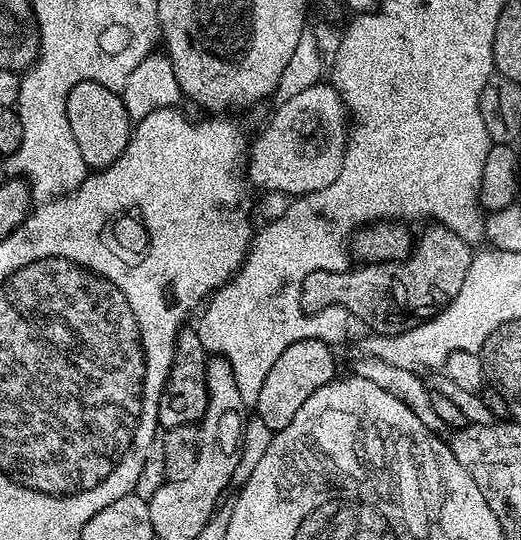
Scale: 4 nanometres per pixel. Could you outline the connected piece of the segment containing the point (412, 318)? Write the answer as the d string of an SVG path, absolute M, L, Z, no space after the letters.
M430 225L426 232L417 236L410 255L396 263L367 263L345 271L313 271L302 282L302 297L308 301L311 312L325 307L343 306L355 320L371 327L374 335L399 335L414 324L434 318L460 293L464 277L468 277L468 265L472 258L471 244L464 242L452 229Z

